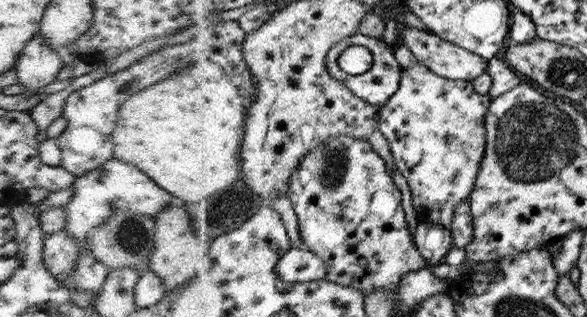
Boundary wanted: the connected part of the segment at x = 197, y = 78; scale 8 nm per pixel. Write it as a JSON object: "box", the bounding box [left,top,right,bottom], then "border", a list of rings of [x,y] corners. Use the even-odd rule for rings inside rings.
{"box":[112,60,250,204],"border":[[[199,60],[193,62],[188,68],[180,72],[169,75],[161,83],[142,89],[134,93],[129,99],[125,100],[119,108],[119,119],[114,127],[112,138],[114,141],[114,158],[125,163],[137,166],[143,173],[146,173],[159,187],[168,191],[180,204],[193,203],[199,200],[207,201],[218,191],[233,187],[244,175],[244,143],[248,134],[248,113],[250,110],[249,99],[247,99],[240,90],[240,87],[229,77],[227,70],[214,61]]]}

